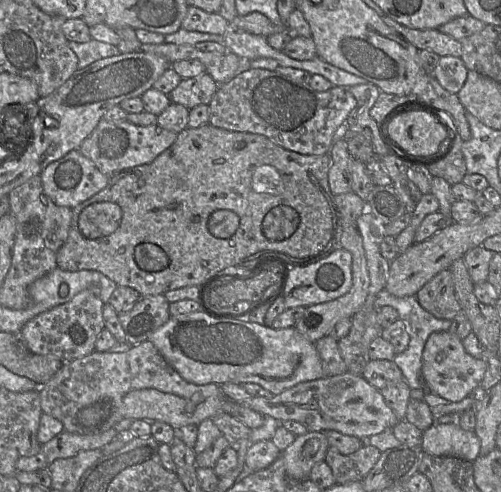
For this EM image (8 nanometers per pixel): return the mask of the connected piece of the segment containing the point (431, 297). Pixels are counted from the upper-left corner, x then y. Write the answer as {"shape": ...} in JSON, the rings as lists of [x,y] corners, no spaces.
{"shape":[[[442,270],[428,281],[415,295],[419,305],[438,319],[452,321],[461,311],[455,296],[452,275]]]}

